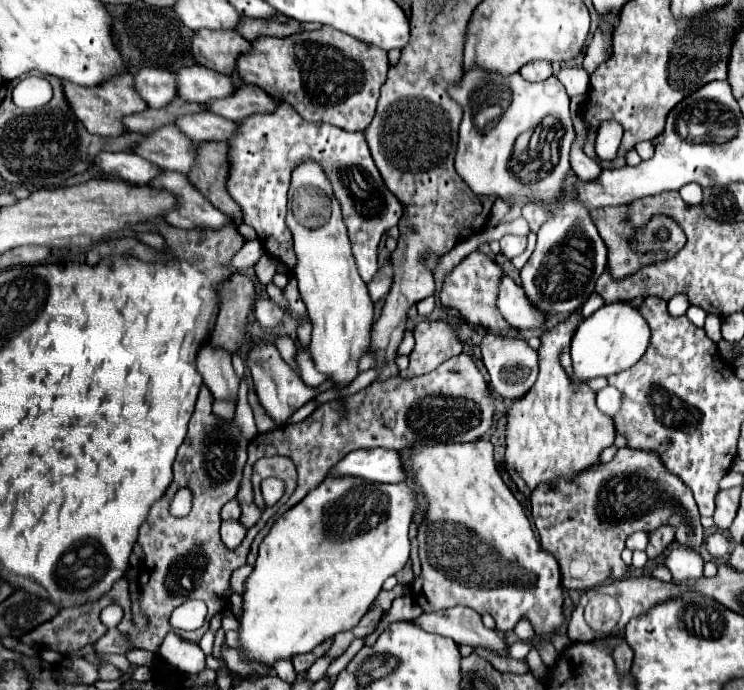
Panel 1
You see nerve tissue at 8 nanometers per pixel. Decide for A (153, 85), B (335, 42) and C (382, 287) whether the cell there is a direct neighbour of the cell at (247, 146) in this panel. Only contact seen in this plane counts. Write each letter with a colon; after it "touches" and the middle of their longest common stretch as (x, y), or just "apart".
A: apart
B: touches (317, 122)
C: touches (374, 275)

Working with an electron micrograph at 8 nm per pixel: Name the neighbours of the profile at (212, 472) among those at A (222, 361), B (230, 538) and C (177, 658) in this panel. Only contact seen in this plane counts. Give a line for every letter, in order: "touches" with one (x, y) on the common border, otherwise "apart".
A: touches (209, 390)
B: touches (225, 544)
C: touches (163, 640)

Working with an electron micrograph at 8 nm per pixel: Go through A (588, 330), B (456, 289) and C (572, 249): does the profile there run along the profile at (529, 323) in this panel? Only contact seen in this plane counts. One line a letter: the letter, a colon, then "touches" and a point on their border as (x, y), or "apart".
A: apart
B: touches (499, 308)
C: touches (532, 303)

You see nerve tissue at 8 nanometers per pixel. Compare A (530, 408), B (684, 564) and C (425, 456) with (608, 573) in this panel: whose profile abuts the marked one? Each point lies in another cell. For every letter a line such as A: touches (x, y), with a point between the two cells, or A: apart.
A: touches (564, 478)
B: touches (689, 547)
C: touches (549, 552)

